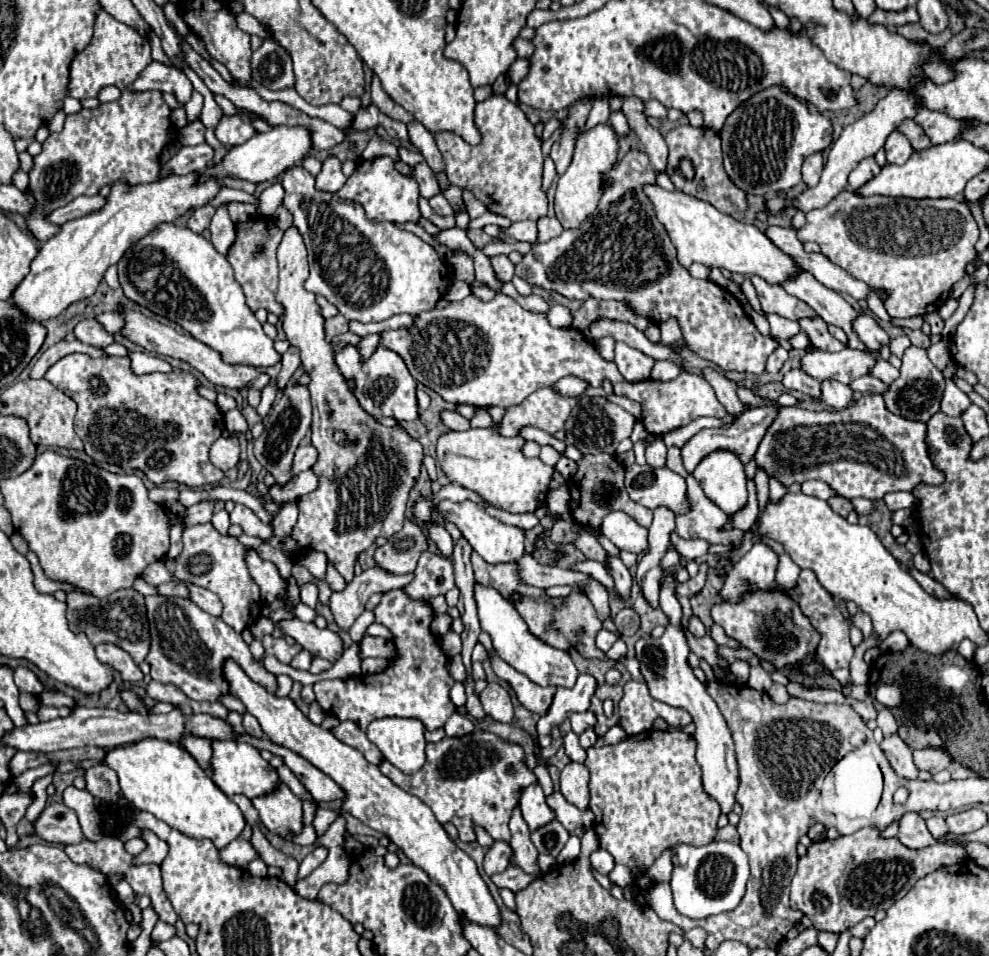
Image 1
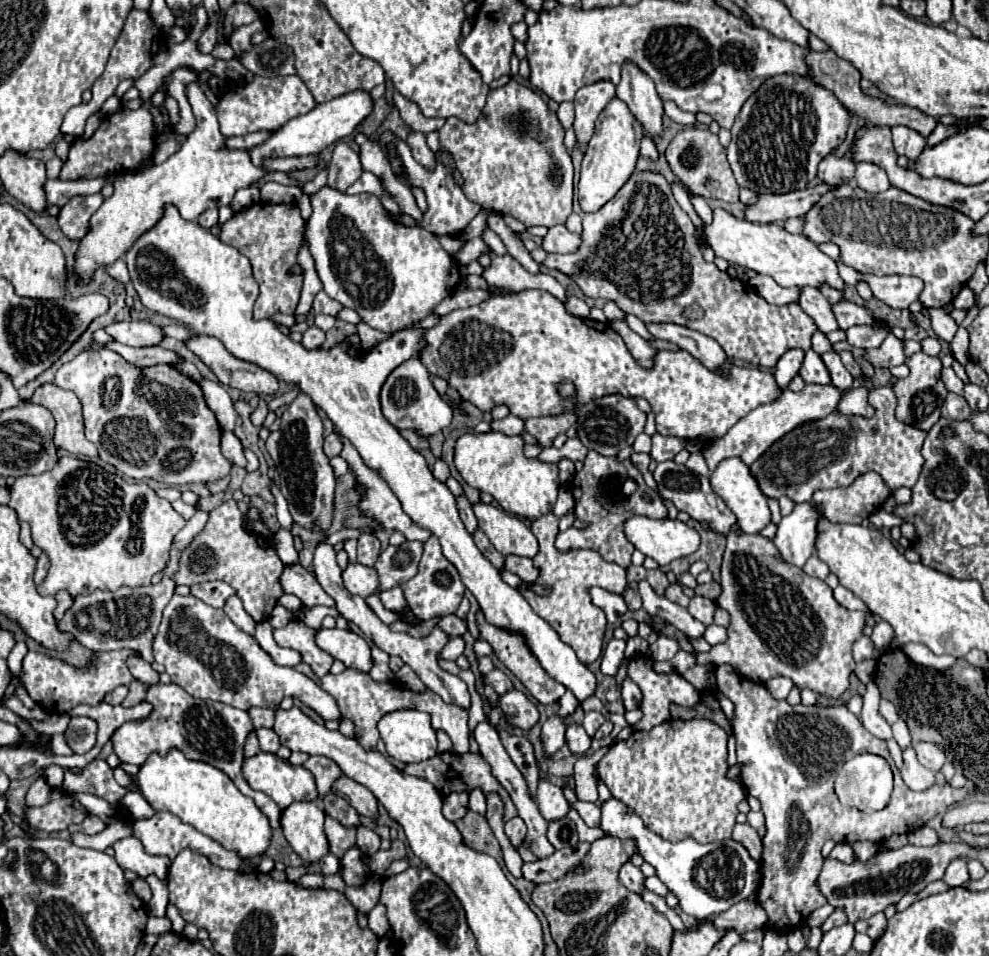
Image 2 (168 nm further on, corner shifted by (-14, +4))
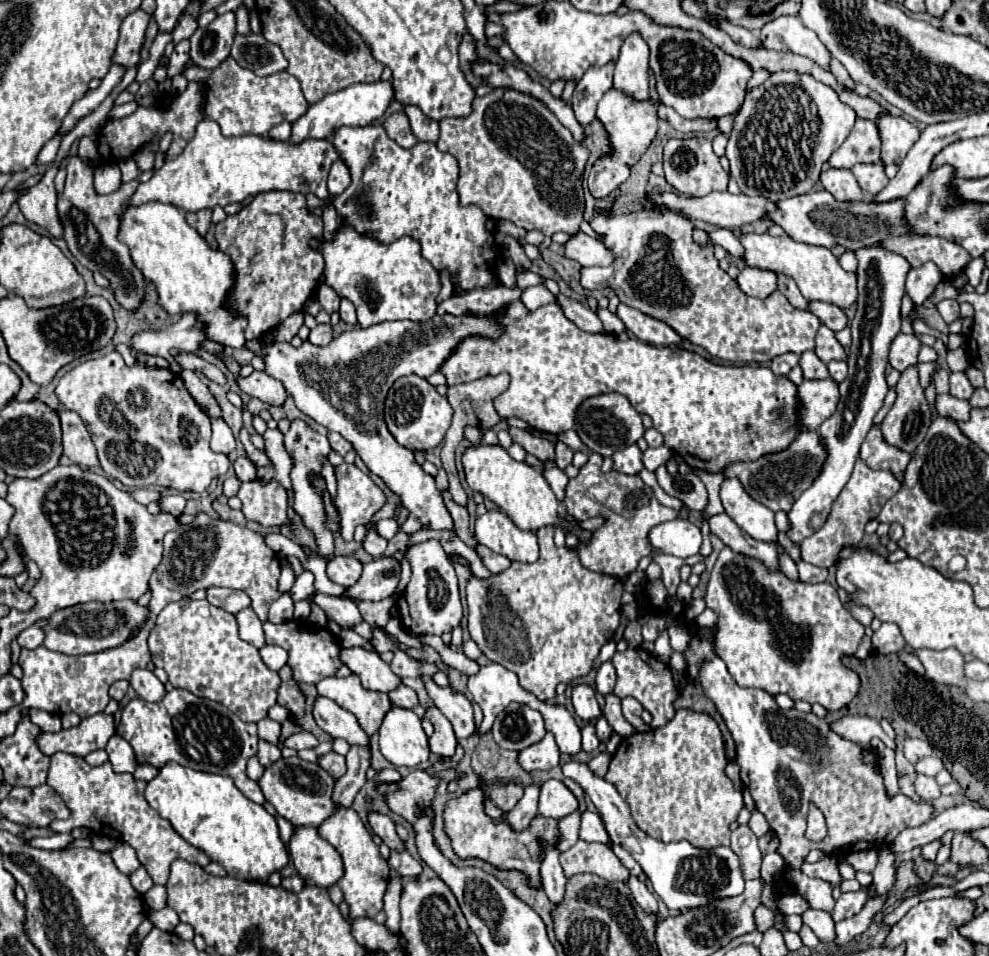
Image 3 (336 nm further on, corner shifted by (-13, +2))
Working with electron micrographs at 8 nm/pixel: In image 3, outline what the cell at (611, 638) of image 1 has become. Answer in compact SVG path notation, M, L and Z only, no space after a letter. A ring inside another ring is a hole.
M607 661L607 663L603 663L601 667L599 667L599 671L597 671L597 679L595 679L595 687L597 687L597 691L601 693L601 695L607 695L607 693L611 693L613 691L613 687L615 687L615 679L617 679L617 675L615 675L615 671L613 671L613 665Z

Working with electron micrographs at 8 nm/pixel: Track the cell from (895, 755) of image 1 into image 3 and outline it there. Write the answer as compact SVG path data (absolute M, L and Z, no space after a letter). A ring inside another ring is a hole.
M917 775L917 779L915 779L915 791L927 803L931 803L931 801L935 801L935 799L941 797L941 791L939 791L939 785L937 785L935 777L927 777L927 775Z

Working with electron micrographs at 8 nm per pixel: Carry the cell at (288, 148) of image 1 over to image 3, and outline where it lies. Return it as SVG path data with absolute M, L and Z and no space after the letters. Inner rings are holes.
M375 81L375 83L353 83L341 91L335 91L331 95L327 95L325 99L321 99L319 103L311 105L309 111L297 119L297 123L293 123L293 133L291 133L291 143L299 143L307 137L311 139L327 139L337 127L341 125L351 125L351 127L363 127L369 125L373 121L377 121L379 117L383 117L383 113L387 111L387 107L391 105L391 101L395 99L395 91L393 91L393 83L391 81Z

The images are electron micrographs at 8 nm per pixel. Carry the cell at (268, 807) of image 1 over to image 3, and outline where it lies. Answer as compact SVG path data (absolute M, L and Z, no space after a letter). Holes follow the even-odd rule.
M297 827L289 841L291 861L305 885L331 887L345 873L341 855L313 827Z

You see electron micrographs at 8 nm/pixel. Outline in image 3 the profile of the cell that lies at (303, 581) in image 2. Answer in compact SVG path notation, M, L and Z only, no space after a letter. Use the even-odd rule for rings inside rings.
M315 593L313 601L327 613L329 621L335 621L341 629L353 629L363 621L357 603L351 599L339 599L323 593Z

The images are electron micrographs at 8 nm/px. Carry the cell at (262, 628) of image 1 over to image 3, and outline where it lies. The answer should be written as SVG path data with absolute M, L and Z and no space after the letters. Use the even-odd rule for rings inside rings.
M283 593L271 607L269 607L269 621L271 623L285 623L293 619L293 599L289 593Z

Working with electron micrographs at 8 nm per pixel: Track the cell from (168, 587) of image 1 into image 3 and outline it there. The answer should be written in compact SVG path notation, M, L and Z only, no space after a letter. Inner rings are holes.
M211 587L207 589L207 601L215 607L221 607L227 613L237 615L241 609L251 605L251 599L245 591L237 589L223 589L223 587Z

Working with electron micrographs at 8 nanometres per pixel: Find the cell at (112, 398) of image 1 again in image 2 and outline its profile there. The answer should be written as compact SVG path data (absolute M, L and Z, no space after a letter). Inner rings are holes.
M108 349L84 351L74 357L70 363L62 365L56 373L54 383L62 389L70 389L78 395L84 409L86 437L98 447L98 455L102 461L114 465L118 471L132 479L156 479L166 485L184 485L184 483L212 483L228 475L232 467L228 459L220 453L220 437L222 427L214 415L214 411L206 405L204 393L196 381L182 375L172 365L154 365L154 367L134 367L118 353ZM160 383L162 397L158 389L152 389L152 395L144 395L144 387Z

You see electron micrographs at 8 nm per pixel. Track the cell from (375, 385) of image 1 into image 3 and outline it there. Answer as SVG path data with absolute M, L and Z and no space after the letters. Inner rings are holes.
M417 375L397 379L385 401L385 423L397 443L409 449L435 449L447 433L451 417L453 407L449 405L447 397L441 397L435 387L427 383L427 379L421 379Z

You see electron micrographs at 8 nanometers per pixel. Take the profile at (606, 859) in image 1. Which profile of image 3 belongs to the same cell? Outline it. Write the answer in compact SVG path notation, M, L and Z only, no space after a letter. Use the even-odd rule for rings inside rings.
M631 877L629 883L627 883L627 887L631 889L633 899L637 901L637 905L639 905L645 913L649 913L649 915L657 915L657 913L659 913L659 911L657 911L657 899L653 897L653 893L647 891L645 883L641 883L637 877Z

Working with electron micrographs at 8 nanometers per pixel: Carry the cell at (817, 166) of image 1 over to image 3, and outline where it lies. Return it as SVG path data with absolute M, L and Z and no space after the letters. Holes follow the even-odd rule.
M827 169L821 173L823 187L837 201L863 201L863 189L859 187L855 175L849 169Z

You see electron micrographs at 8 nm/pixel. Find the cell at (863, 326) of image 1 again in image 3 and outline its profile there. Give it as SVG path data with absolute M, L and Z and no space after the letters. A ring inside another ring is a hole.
M811 301L811 303L809 303L809 311L811 311L813 315L817 315L817 317L821 319L821 323L825 323L825 325L827 325L829 329L833 329L833 331L841 331L841 329L847 325L845 313L843 313L839 307L831 305L831 303Z

